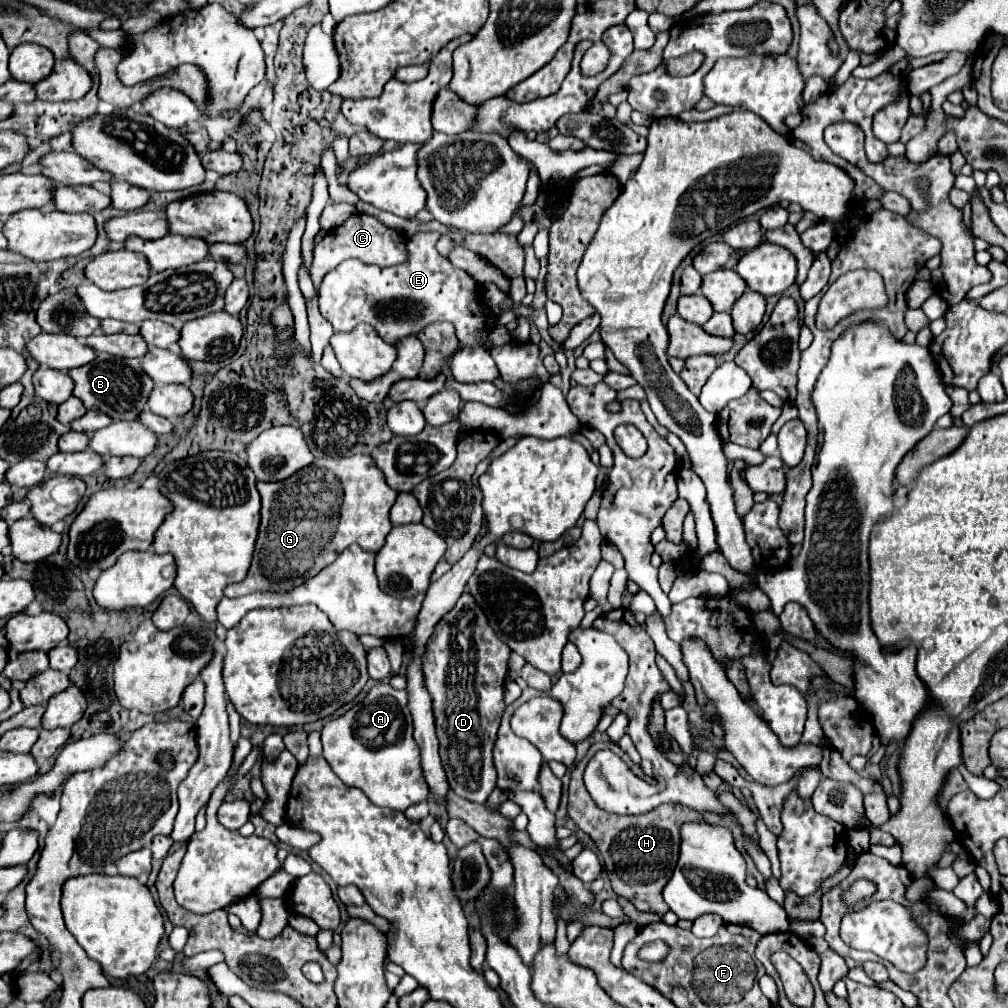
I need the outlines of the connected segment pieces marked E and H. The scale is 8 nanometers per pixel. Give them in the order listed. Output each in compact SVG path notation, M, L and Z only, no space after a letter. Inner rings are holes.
M439 231L415 233L409 239L409 259L403 265L377 267L355 259L339 263L319 285L321 315L335 331L349 331L359 323L369 323L387 343L415 335L429 323L449 321L455 325L461 347L485 345L495 319L485 311L483 299L477 295L479 283L437 253L435 243L439 237Z
M611 741L593 743L589 747L587 755L571 771L567 813L575 821L575 825L579 829L583 829L595 841L595 845L597 845L597 849L603 857L603 863L605 863L605 869L607 869L613 891L617 895L629 899L639 911L651 911L651 913L657 913L657 915L665 915L669 909L667 909L667 903L661 897L661 891L667 885L667 881L671 879L671 873L673 873L673 869L677 865L677 859L679 859L679 845L681 845L679 829L681 829L683 823L703 821L703 817L697 811L687 809L685 805L679 805L679 803L663 803L663 805L651 809L647 815L637 815L637 817L611 815L611 813L599 809L595 805L595 801L589 797L589 793L583 785L583 769L587 765L587 759L601 749L609 749L609 751L617 753L629 765L629 769L635 775L639 775L647 783L655 783L655 779L647 777L641 771L641 767L635 765L623 749L619 749L617 743L611 743Z

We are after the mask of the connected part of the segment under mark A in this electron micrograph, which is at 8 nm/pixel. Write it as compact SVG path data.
M377 683L361 703L325 723L321 741L323 757L337 777L345 785L363 789L375 805L405 811L409 805L427 799L429 789L423 781L419 745L413 739L413 721L403 689L399 691L387 683Z

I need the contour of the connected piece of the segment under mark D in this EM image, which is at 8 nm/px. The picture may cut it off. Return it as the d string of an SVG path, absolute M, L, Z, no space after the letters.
M463 593L451 613L439 621L423 655L425 685L433 699L439 755L447 781L457 795L473 803L485 803L497 781L491 751L505 709L503 683L509 653L511 649L489 627L475 599Z

